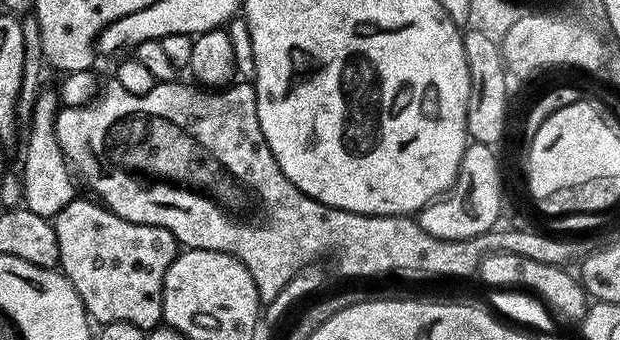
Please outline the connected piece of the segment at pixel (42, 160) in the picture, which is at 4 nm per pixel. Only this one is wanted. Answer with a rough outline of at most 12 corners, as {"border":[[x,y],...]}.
{"border":[[59,96],[33,100],[22,203],[52,219],[76,201],[54,132]]}

